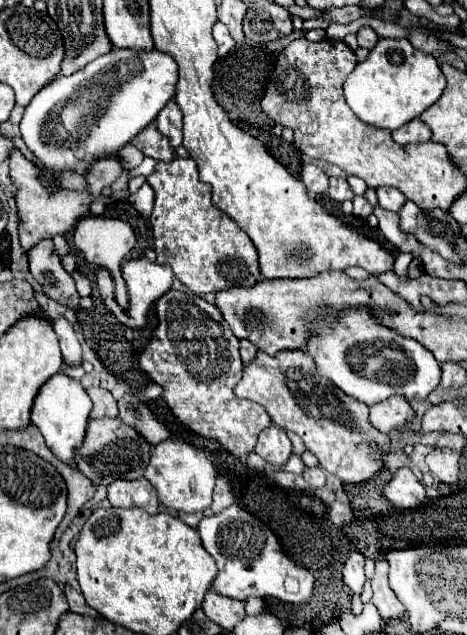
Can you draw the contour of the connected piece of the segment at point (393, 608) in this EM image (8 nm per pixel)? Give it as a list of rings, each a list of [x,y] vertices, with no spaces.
[[[379,561],[375,565],[375,575],[371,579],[371,585],[373,585],[371,603],[379,609],[383,619],[397,619],[405,613],[403,603],[395,597],[395,593],[391,591],[387,583],[387,563],[385,561]]]

